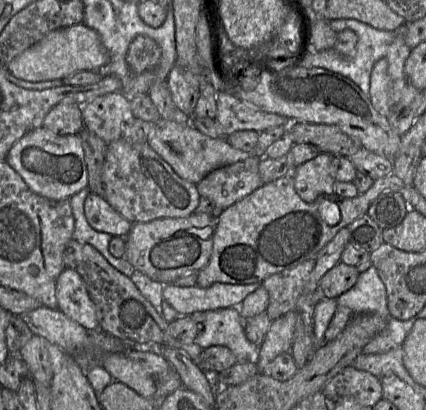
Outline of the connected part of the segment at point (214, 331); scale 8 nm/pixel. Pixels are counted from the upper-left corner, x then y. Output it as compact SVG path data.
M239 307L223 308L218 310L203 311L190 315L197 323L198 335L195 343L202 349L207 349L210 346L226 346L236 356L238 363L255 362L259 352L259 346L250 342L245 335L244 324Z

